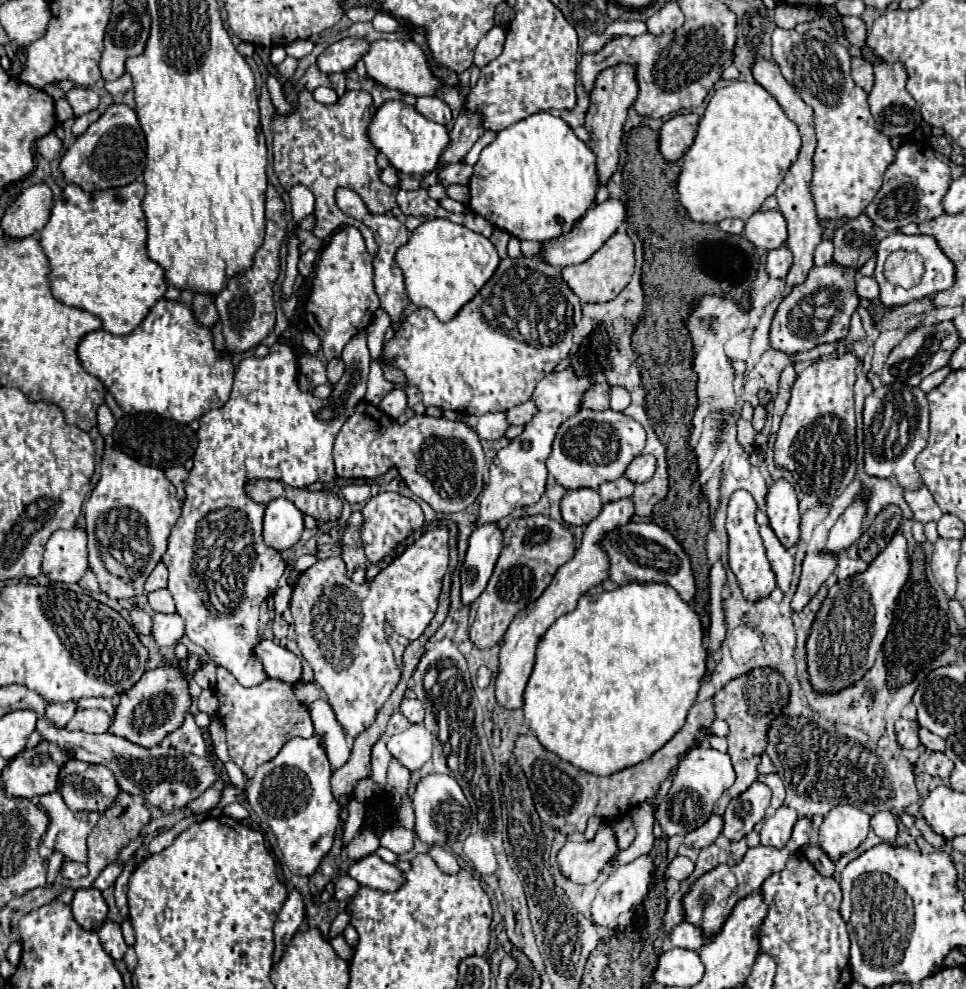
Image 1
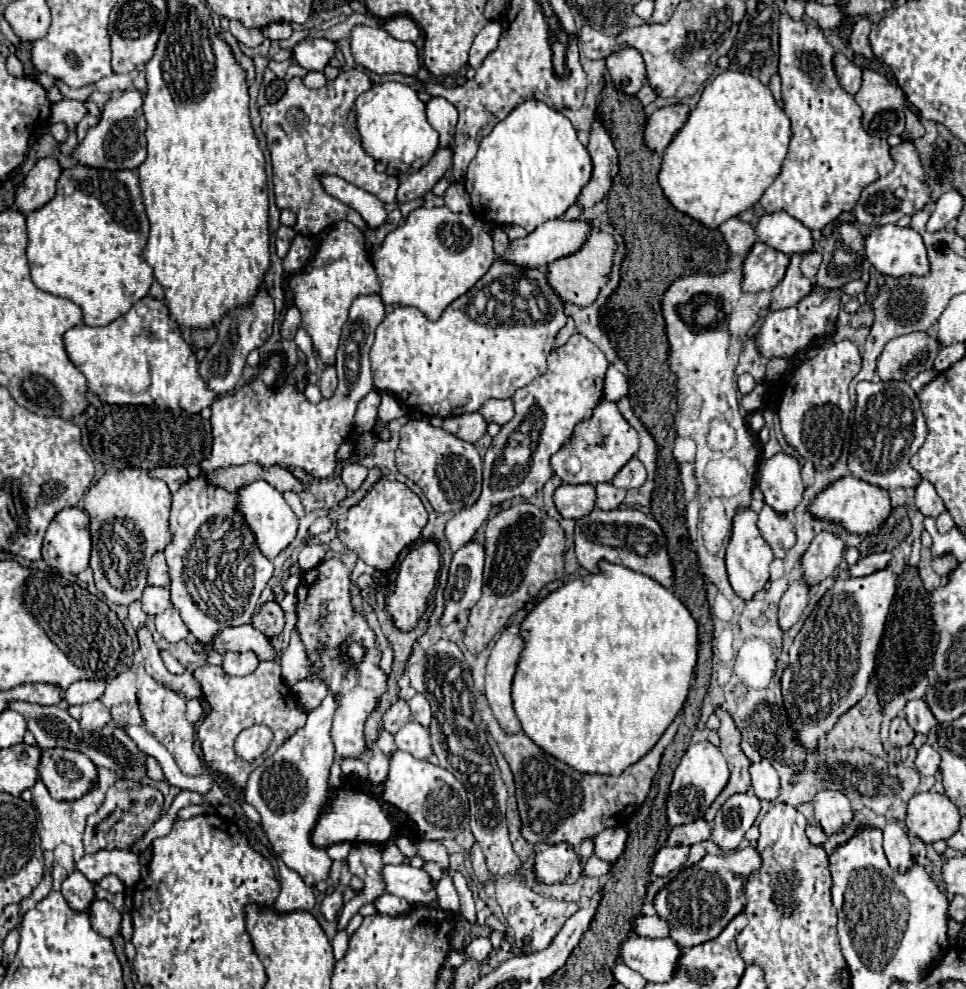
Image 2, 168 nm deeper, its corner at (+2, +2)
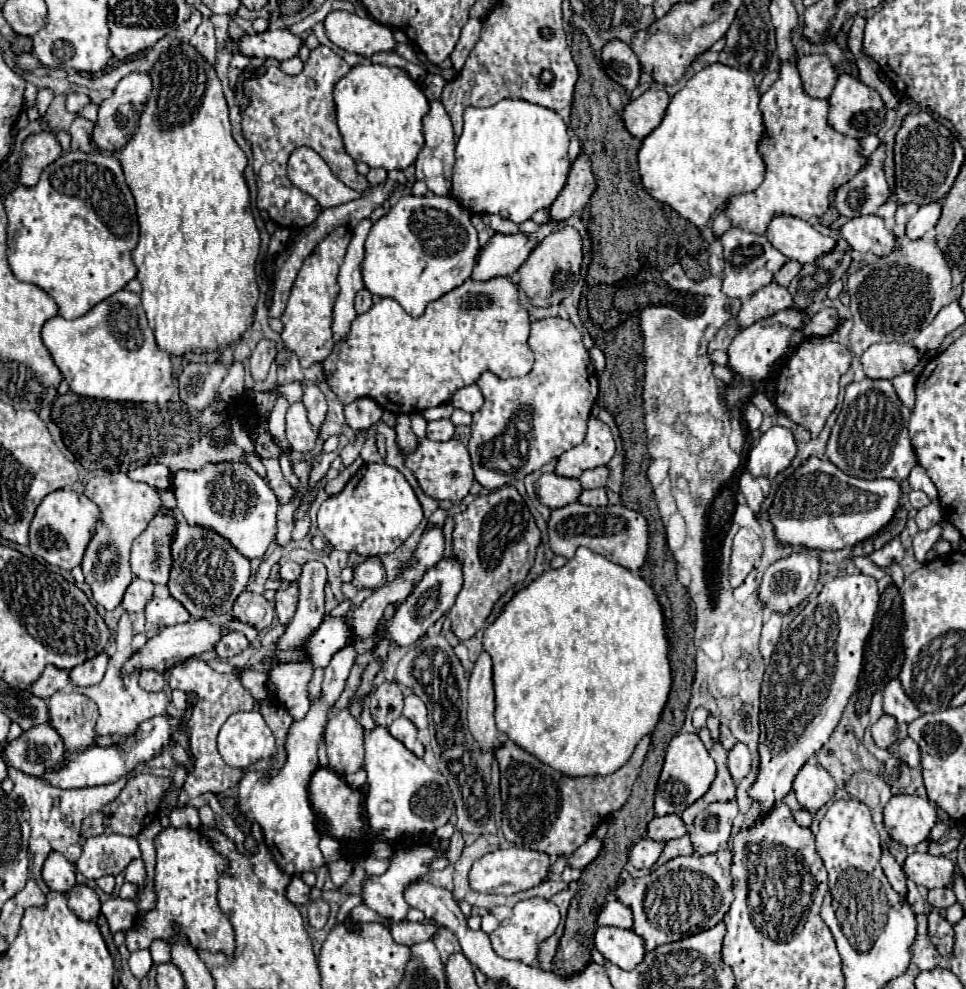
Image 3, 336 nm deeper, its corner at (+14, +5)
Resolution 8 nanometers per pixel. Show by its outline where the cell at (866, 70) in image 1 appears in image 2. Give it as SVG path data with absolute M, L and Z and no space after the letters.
M844 54L834 56L834 68L838 72L838 80L846 92L856 94L862 86L862 68L856 66L852 60L848 60Z

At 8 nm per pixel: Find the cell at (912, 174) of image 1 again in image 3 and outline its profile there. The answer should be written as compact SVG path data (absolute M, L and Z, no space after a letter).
M880 145L870 157L868 163L842 187L836 189L834 205L844 217L874 215L878 207L888 199L888 185L884 177L884 147Z

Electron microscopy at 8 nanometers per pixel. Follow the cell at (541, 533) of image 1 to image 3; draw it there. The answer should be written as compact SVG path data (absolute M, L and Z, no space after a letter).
M512 485L494 489L488 495L478 495L462 513L454 515L452 553L462 565L464 585L452 605L448 617L452 631L460 641L470 639L488 619L494 603L516 583L520 583L530 567L540 545L540 531L530 515L524 499Z

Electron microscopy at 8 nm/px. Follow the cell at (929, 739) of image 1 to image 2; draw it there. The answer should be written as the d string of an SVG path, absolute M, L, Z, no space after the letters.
M910 700L904 708L904 714L906 714L908 724L914 728L914 732L920 732L920 734L926 734L926 736L938 724L934 720L932 712L926 708L924 700Z

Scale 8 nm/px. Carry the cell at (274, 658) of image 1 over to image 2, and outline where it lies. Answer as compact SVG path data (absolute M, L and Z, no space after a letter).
M244 624L238 628L226 628L214 640L216 652L254 652L260 662L274 662L278 650L270 644L270 638L256 630L252 624Z

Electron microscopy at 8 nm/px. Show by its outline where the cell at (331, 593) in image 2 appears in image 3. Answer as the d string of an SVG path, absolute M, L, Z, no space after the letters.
M342 709L334 715L324 731L328 745L328 763L334 773L340 777L356 773L364 765L364 729L350 715L348 709Z

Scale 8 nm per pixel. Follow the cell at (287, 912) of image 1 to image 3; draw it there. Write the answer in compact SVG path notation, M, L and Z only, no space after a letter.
M294 877L290 881L290 885L288 885L288 893L286 895L294 905L302 905L302 903L310 901L310 887L300 877Z

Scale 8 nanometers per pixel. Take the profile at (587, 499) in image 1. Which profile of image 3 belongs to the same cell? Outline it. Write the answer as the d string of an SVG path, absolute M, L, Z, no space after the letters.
M544 473L536 483L536 493L540 503L550 509L558 509L574 503L580 497L582 487L578 479L560 477L556 473Z

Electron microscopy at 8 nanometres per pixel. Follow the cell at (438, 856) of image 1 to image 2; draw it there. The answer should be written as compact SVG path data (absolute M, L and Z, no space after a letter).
M452 868L442 870L442 878L436 882L436 894L438 894L438 904L440 904L442 910L458 914L460 912L460 900L458 900L458 892L456 892L456 888L452 884L450 870Z

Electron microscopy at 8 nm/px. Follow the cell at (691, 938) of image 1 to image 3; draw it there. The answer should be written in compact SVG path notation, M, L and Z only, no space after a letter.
M608 895L598 917L598 925L610 925L610 927L622 927L622 929L632 929L632 913L622 905L614 895Z

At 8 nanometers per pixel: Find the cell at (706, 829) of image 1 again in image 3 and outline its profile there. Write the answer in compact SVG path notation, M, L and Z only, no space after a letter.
M666 815L666 817L654 817L648 827L646 827L646 837L666 843L672 839L678 839L682 835L686 835L686 825L680 819L680 815Z

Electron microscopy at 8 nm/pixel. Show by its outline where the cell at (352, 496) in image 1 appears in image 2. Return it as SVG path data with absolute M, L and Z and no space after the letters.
M346 464L342 470L342 482L350 492L354 492L362 486L362 482L366 480L366 474L368 470L362 464Z

